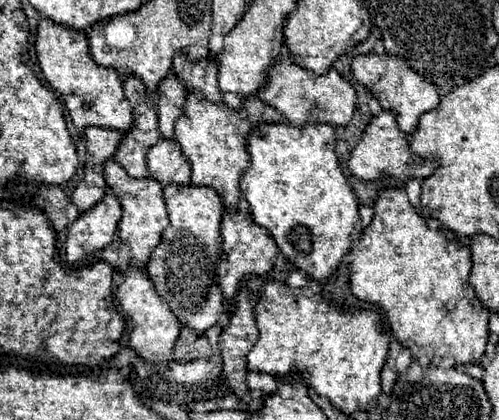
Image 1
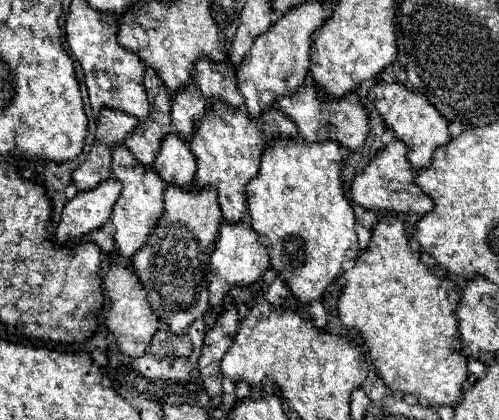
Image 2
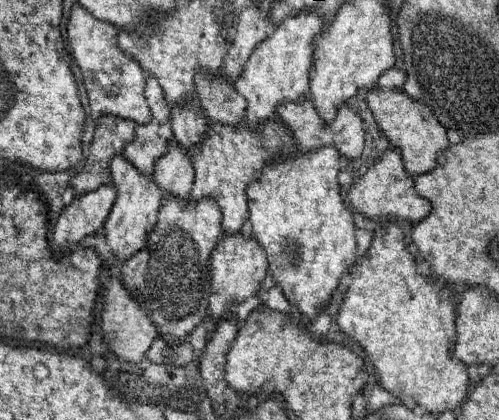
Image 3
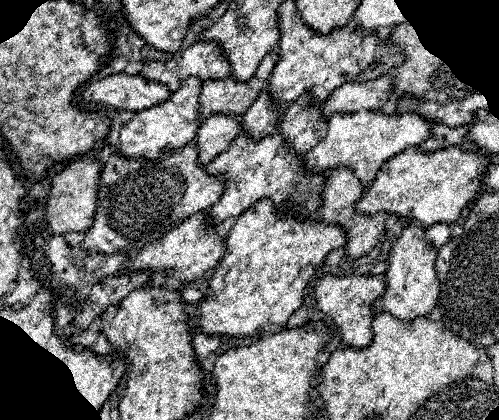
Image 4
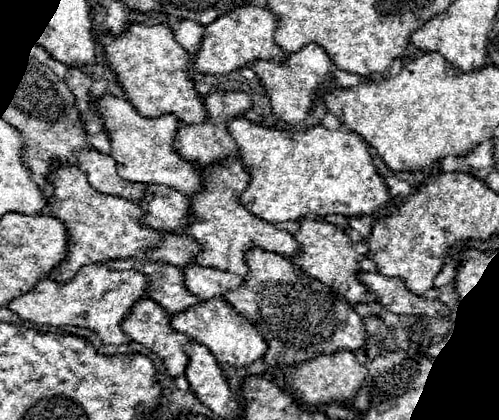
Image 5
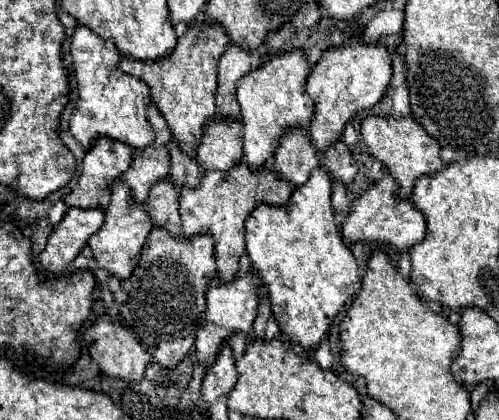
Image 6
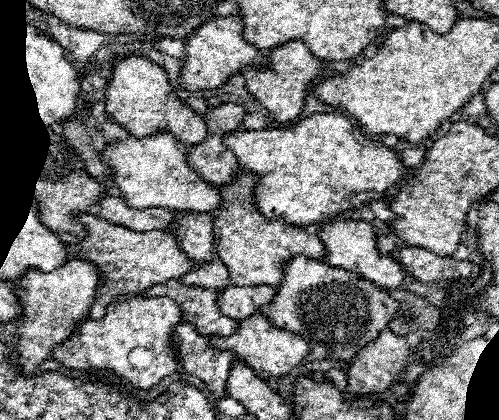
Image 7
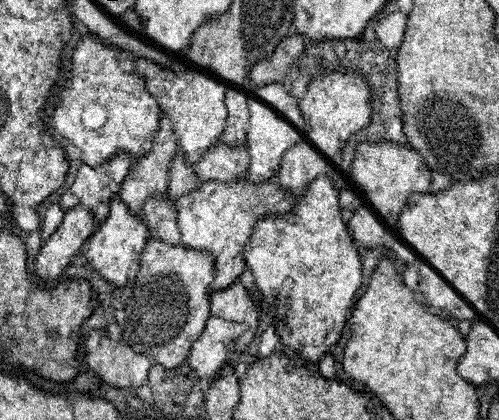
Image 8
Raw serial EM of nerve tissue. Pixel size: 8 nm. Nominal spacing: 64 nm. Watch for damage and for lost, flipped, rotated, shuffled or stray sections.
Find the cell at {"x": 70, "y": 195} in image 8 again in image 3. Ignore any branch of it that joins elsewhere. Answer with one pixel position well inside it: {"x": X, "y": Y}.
{"x": 112, "y": 136}

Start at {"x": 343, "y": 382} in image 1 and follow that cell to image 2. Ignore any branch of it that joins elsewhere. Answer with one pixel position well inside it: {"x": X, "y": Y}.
{"x": 317, "y": 371}

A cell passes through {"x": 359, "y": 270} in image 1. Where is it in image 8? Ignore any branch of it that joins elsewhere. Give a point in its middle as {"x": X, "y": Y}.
{"x": 408, "y": 356}

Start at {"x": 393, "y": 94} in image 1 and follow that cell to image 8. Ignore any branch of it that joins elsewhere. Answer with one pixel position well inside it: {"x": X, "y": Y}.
{"x": 390, "y": 172}

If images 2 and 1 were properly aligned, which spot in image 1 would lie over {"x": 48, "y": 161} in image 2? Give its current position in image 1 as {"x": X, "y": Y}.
{"x": 43, "y": 194}

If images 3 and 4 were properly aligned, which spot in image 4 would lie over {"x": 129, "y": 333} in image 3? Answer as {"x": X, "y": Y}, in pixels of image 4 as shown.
{"x": 77, "y": 203}

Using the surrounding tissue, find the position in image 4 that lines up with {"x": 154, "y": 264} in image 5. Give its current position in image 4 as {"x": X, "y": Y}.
{"x": 246, "y": 100}

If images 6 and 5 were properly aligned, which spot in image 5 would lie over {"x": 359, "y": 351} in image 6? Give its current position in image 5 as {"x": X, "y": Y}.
{"x": 419, "y": 155}

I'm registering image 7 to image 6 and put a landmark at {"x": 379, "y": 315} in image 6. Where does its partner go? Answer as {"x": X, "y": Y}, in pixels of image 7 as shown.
{"x": 371, "y": 95}

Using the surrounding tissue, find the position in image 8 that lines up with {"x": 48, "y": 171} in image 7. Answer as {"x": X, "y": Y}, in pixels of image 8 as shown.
{"x": 253, "y": 15}

